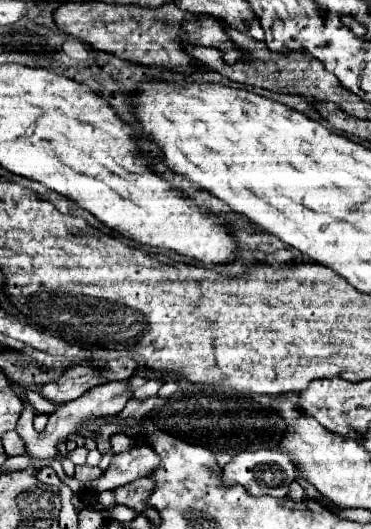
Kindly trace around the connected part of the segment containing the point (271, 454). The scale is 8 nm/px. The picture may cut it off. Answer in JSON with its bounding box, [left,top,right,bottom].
[223,450,297,496]

